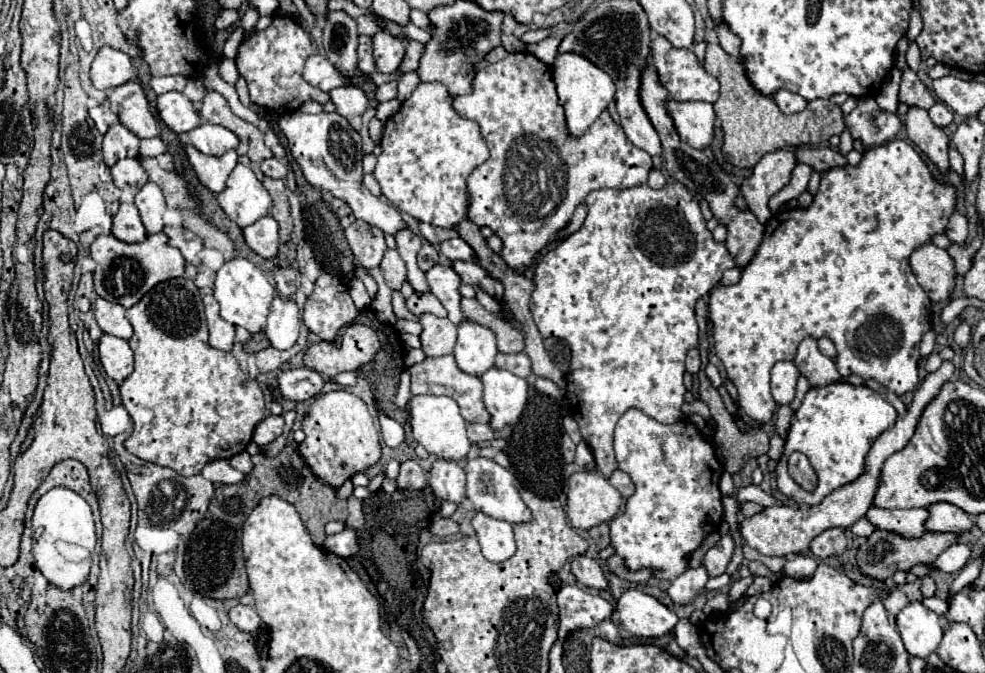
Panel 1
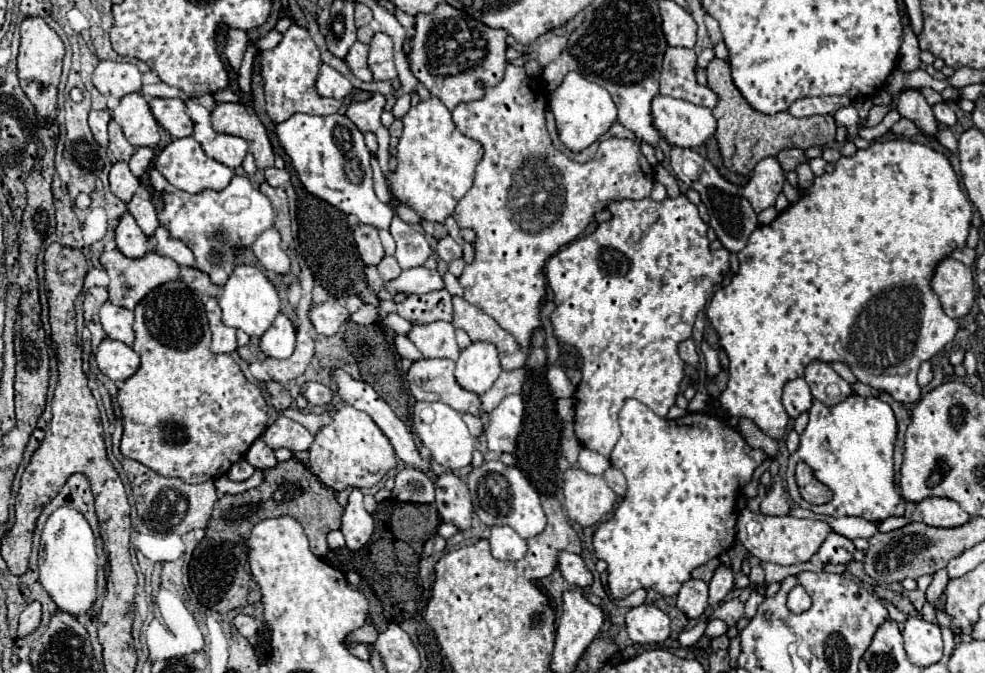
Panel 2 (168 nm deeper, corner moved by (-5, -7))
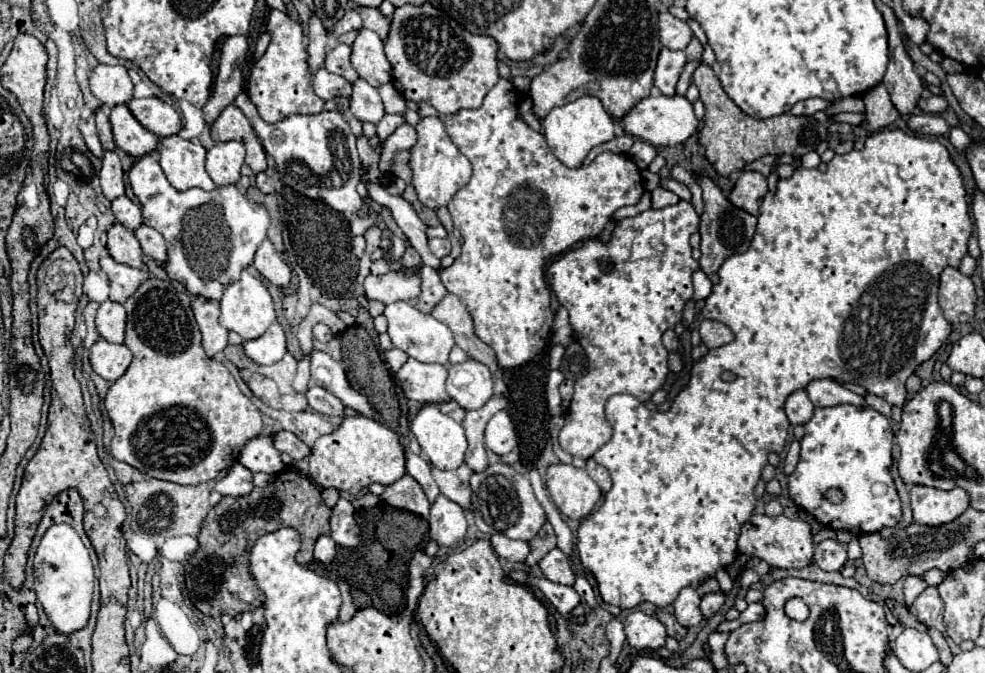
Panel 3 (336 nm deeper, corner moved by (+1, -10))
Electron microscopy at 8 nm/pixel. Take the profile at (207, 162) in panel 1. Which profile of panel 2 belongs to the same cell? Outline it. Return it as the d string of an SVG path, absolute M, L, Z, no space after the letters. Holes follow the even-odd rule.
M180 138L180 140L174 140L172 144L168 144L160 154L158 158L154 160L154 168L176 188L184 190L184 192L190 192L190 194L200 194L202 190L224 190L230 180L234 178L234 170L208 158L202 150L202 146L192 138Z

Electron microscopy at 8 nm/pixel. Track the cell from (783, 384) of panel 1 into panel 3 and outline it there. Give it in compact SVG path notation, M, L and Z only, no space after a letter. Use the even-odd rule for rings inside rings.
M804 389L794 391L788 397L788 401L786 401L786 415L788 415L788 421L792 425L806 425L812 419L812 413L814 413L814 405L808 399Z

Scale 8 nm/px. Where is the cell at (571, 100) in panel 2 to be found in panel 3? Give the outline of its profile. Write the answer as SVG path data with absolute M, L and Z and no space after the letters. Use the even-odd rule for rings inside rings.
M580 97L574 103L566 103L562 107L554 107L548 117L542 121L546 141L552 149L552 153L570 169L582 167L582 161L590 153L592 147L602 145L616 137L614 133L614 121L604 111L602 103L596 97Z

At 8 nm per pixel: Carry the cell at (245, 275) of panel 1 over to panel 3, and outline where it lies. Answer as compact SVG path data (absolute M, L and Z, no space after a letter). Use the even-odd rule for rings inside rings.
M242 271L242 277L230 283L224 291L224 297L220 301L220 325L226 327L228 331L236 331L248 341L248 339L258 339L274 321L276 321L276 311L268 289L260 279L252 277L248 271Z

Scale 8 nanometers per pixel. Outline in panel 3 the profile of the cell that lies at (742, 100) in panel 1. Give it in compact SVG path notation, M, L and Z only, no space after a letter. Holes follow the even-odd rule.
M700 65L694 75L692 75L692 81L696 83L696 87L700 89L700 101L704 103L706 107L706 115L702 119L702 127L698 131L698 143L706 147L706 159L710 161L710 165L724 177L728 177L732 171L742 171L742 167L762 155L796 155L800 151L800 157L808 151L814 151L818 147L818 143L822 143L826 137L828 137L828 129L826 125L818 123L814 117L796 117L796 115L790 115L790 113L784 113L784 115L778 115L778 117L770 117L770 119L754 119L750 115L746 115L722 89L716 73L712 71L712 67L708 65Z

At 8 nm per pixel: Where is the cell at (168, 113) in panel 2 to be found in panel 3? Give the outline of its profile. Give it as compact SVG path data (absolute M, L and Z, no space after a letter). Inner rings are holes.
M134 97L128 101L126 107L132 111L132 115L138 119L140 125L144 125L158 137L170 137L182 129L180 113L158 97L144 97L144 99Z

